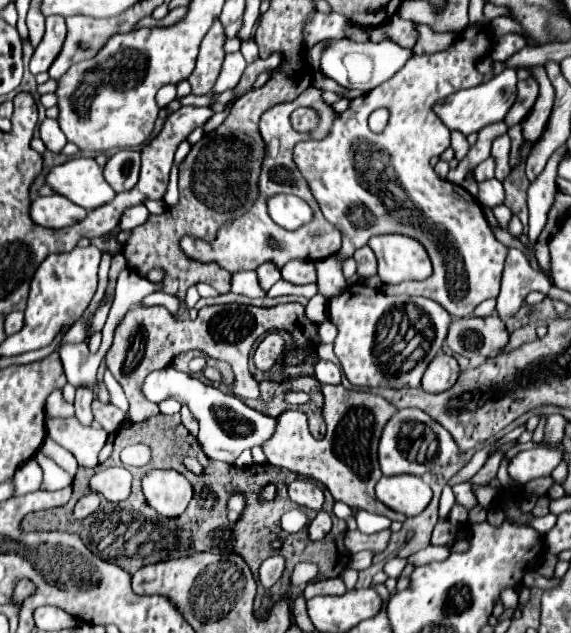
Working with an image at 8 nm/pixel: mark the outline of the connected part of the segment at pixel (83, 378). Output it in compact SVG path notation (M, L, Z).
M66 344L60 350L64 372L70 384L76 388L96 388L96 372L102 360L102 352L90 354L86 344Z

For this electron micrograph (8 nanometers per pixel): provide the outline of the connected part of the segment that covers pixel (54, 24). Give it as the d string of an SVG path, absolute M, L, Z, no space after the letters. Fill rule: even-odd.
M48 16L44 38L34 50L32 60L30 60L30 72L34 76L40 72L48 72L50 64L54 62L54 58L58 56L62 48L64 38L66 38L66 20L62 20L62 16Z

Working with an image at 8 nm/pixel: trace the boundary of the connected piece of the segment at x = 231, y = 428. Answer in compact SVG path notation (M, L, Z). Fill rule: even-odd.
M172 366L152 372L146 378L142 390L144 390L146 398L156 404L166 398L176 398L180 404L186 404L192 410L192 414L196 416L196 420L200 422L198 442L202 444L206 456L210 456L212 460L222 460L222 462L234 464L234 460L244 450L266 444L266 440L270 440L274 436L276 426L278 426L276 418L270 418L262 412L256 412L256 410L248 408L240 398L226 394L214 386L206 386L196 376L188 376L184 372L178 372Z

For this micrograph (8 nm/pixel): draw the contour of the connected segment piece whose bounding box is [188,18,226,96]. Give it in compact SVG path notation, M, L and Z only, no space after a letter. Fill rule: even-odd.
M216 18L200 44L196 68L194 68L192 76L188 78L188 82L192 84L192 94L204 96L204 94L212 92L216 78L220 76L224 56L226 56L224 44L226 44L226 34L224 34L220 20Z

